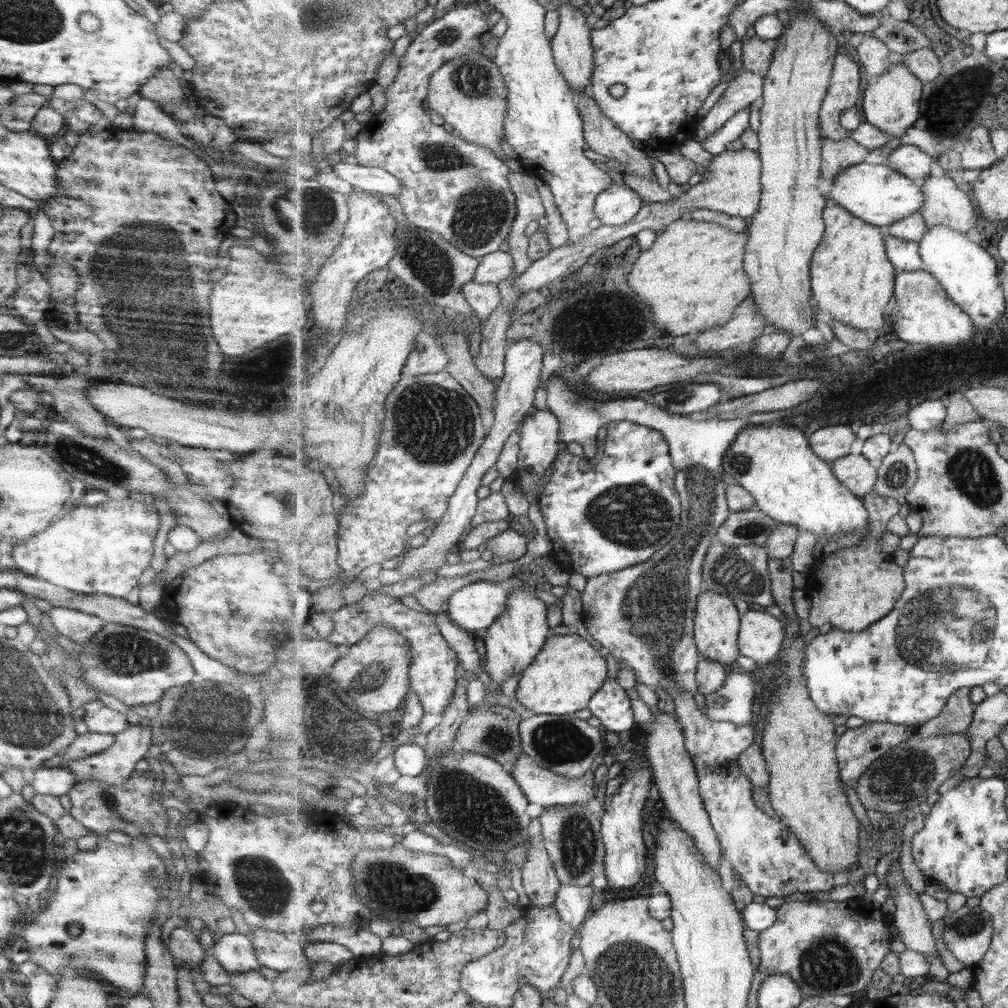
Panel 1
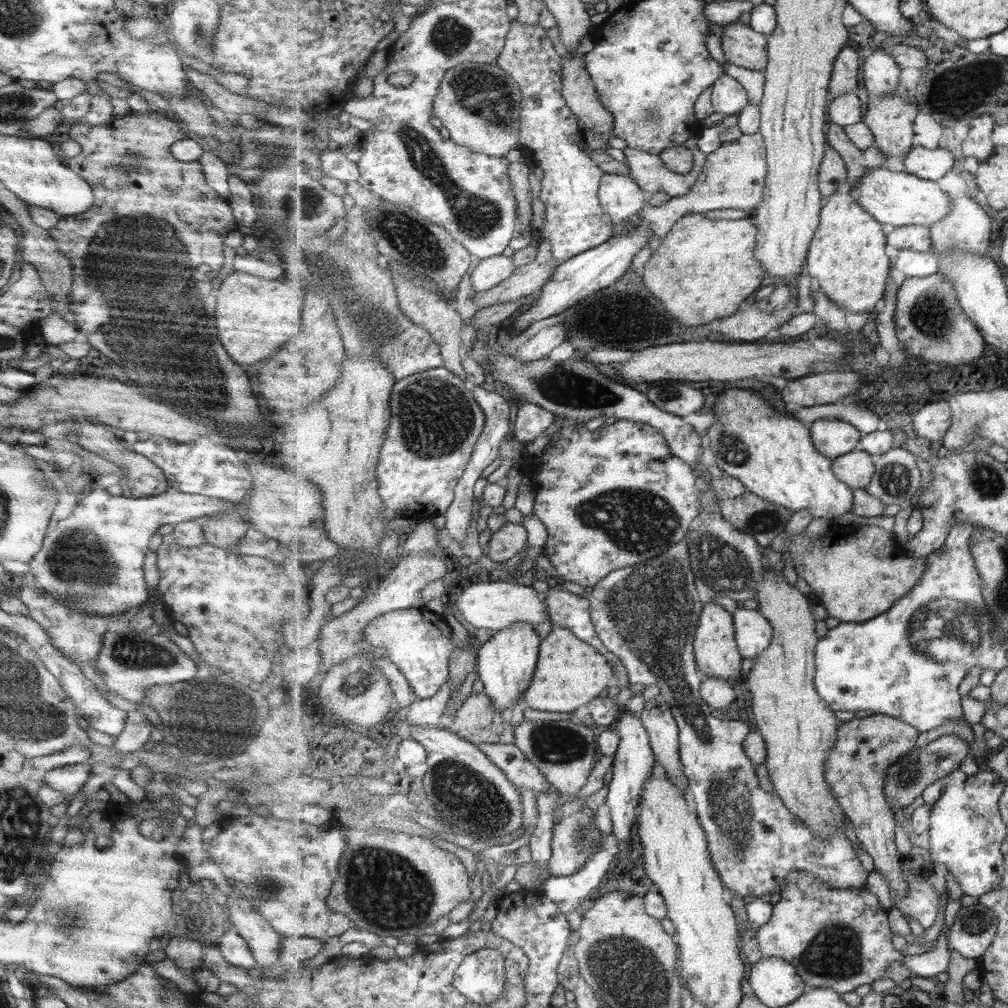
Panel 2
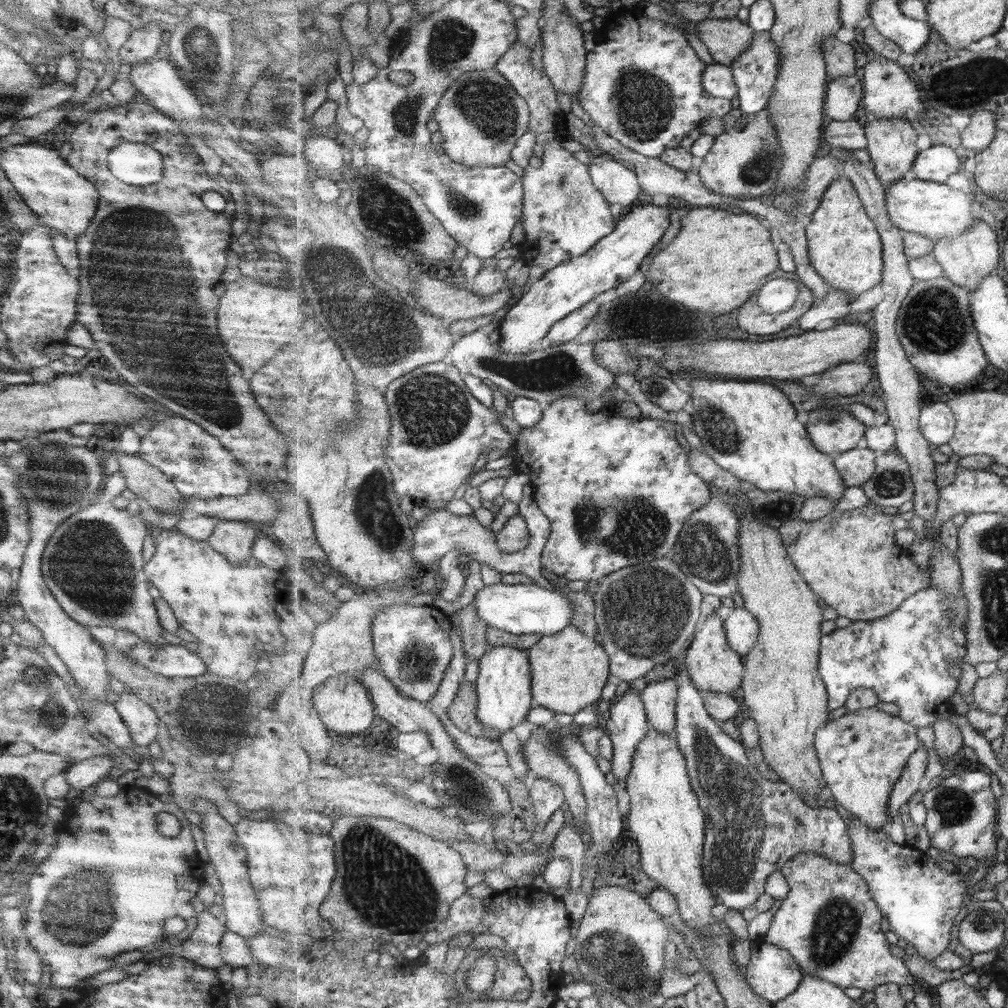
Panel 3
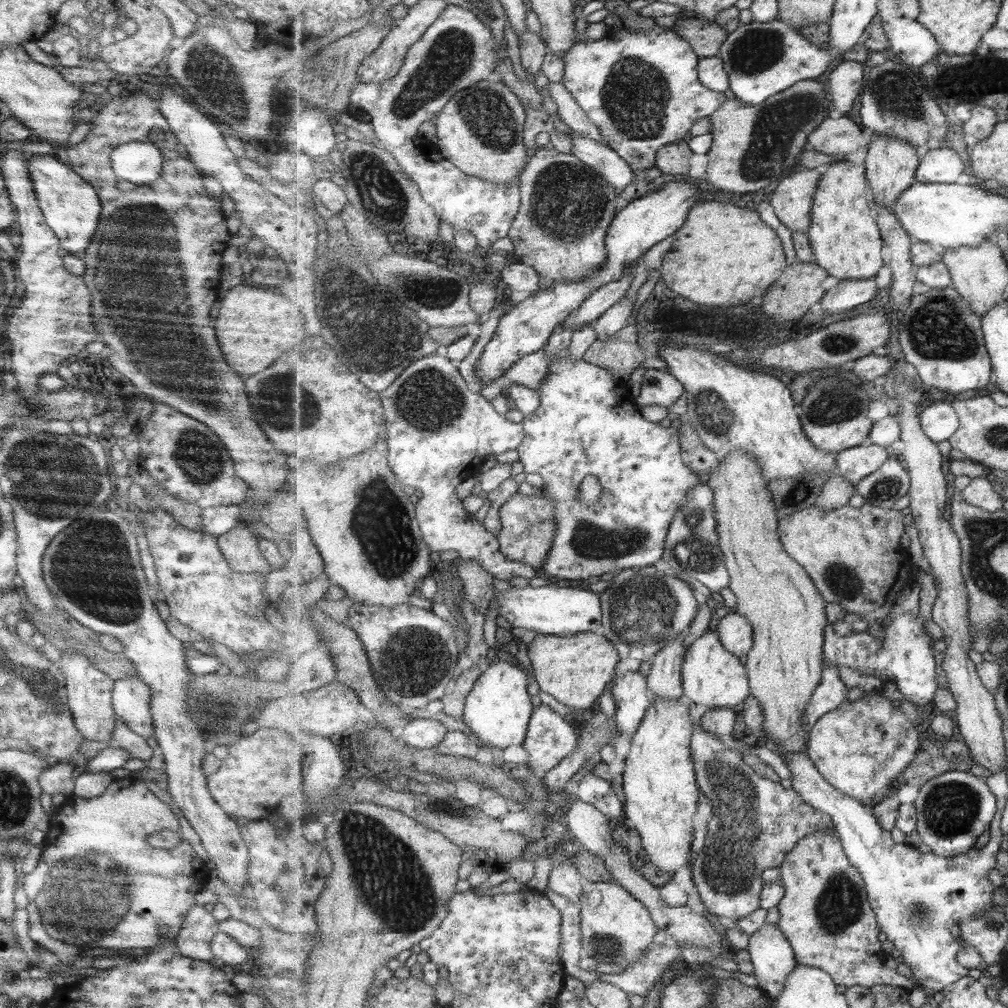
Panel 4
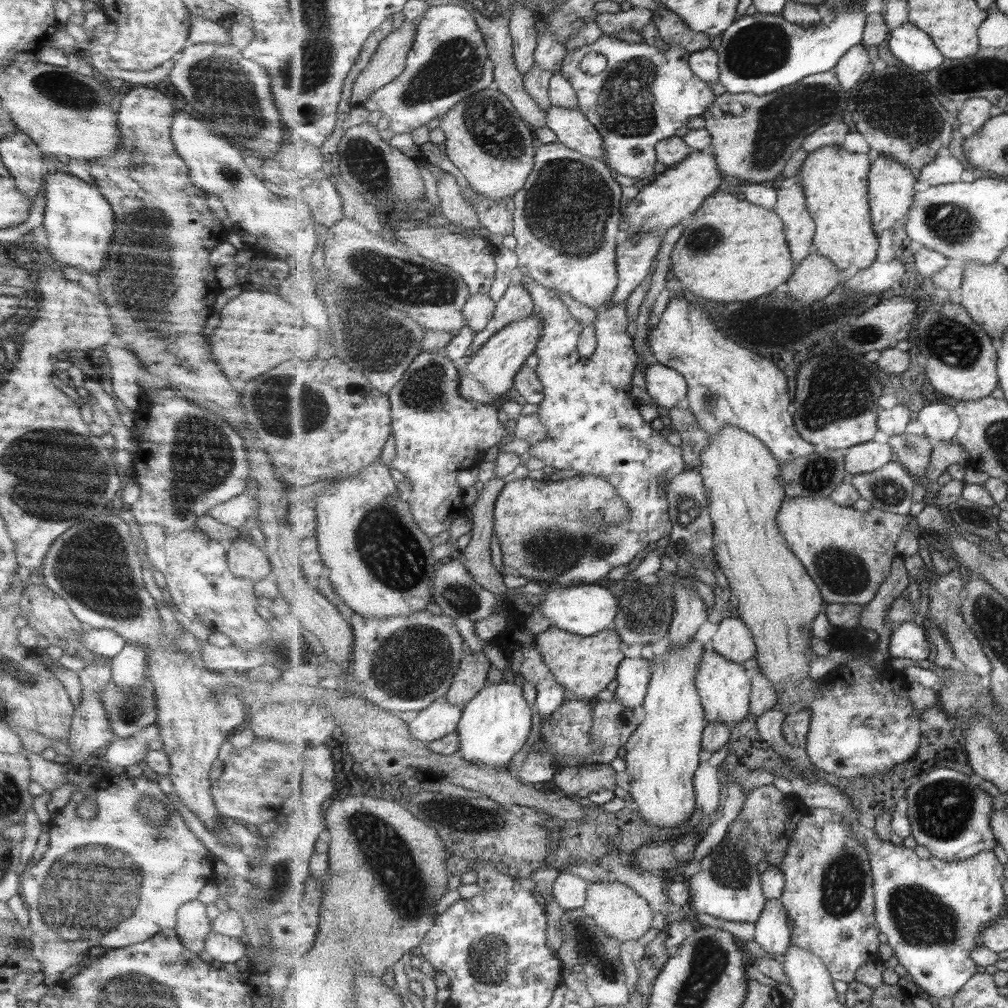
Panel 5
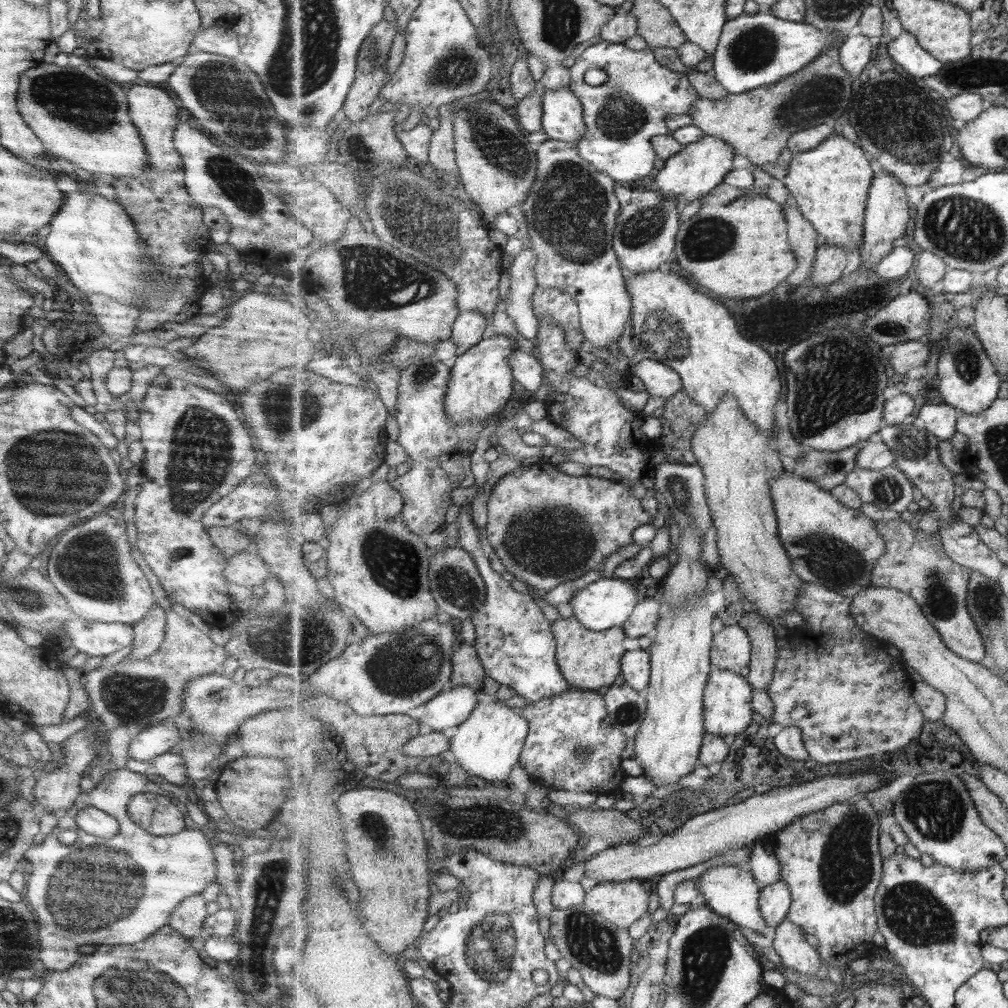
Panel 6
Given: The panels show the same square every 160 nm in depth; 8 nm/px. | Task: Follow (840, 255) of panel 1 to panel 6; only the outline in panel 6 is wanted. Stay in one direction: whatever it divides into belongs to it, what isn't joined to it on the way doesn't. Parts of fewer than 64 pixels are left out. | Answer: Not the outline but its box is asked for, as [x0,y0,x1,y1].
[783,133,876,252]

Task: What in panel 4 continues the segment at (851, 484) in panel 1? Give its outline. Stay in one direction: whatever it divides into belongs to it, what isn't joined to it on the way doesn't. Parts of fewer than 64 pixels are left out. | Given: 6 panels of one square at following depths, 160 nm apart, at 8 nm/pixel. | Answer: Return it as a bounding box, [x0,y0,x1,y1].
[835,444,894,484]

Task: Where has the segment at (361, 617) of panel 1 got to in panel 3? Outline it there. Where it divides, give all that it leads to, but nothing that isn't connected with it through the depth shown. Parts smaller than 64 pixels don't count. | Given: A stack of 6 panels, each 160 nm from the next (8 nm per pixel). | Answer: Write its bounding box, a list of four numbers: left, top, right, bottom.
[371,605,454,702]

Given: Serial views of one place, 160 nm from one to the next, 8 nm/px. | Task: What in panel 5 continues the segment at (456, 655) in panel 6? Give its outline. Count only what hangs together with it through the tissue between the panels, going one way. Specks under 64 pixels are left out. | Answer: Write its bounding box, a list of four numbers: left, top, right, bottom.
[446,651,494,707]

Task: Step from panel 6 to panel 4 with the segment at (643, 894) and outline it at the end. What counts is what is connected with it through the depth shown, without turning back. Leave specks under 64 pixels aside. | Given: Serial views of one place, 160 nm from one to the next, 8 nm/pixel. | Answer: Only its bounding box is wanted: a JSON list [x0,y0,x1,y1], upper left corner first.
[580,881,660,972]

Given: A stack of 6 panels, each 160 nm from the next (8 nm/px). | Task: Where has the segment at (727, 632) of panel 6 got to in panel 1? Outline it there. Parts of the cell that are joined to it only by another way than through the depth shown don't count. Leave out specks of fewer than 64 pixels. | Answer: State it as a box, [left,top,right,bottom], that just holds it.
[740,610,785,668]

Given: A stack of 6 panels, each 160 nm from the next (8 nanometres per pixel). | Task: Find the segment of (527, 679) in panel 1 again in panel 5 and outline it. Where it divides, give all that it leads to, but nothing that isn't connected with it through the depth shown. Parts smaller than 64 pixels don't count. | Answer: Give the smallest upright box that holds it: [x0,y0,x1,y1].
[538,626,625,701]

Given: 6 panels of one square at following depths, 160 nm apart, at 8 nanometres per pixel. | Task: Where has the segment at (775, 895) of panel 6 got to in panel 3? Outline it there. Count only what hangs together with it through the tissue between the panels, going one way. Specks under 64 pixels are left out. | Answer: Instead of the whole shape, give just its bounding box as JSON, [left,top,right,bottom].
[744,936,804,1004]

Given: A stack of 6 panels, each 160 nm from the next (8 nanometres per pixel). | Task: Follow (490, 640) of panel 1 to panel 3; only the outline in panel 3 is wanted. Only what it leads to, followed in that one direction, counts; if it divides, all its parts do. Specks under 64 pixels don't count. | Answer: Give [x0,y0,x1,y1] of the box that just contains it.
[476,646,535,732]

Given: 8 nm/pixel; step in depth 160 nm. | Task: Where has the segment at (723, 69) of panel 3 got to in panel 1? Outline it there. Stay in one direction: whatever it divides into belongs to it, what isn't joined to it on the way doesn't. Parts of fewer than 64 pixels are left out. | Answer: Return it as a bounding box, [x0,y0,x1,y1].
[693,70,764,144]

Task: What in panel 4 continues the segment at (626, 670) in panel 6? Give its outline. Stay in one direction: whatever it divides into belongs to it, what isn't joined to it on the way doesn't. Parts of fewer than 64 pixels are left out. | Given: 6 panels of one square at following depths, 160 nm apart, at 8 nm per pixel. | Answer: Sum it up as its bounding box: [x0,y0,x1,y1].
[612,672,656,738]

